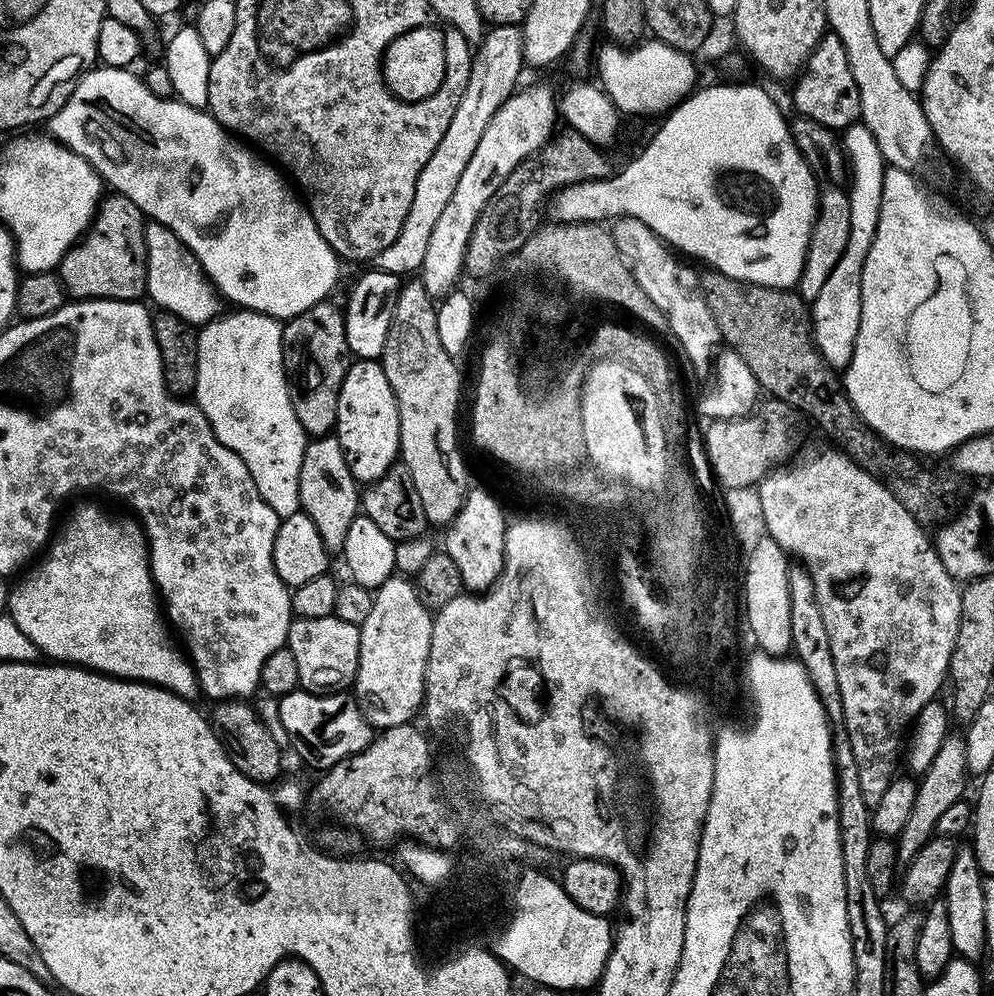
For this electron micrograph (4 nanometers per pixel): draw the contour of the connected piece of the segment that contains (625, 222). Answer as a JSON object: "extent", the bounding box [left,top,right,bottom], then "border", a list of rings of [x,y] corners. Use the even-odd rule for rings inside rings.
{"extent":[610,217,722,373],"border":[[[619,217],[611,225],[610,231],[619,252],[628,261],[638,286],[666,317],[669,333],[672,332],[679,340],[693,368],[698,372],[709,373],[722,338],[718,324],[699,289],[699,273],[678,262],[673,251],[641,220]]]}

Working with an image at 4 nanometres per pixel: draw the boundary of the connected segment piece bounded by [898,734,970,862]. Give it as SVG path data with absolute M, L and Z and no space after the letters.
M949 734L939 747L938 754L935 755L929 768L919 777L914 806L910 809L910 818L906 821L906 826L902 826L898 837L898 856L901 861L911 861L916 851L927 840L932 839L938 826L938 818L942 818L942 813L949 806L954 806L954 802L965 799L964 783L967 780L970 780L970 773L966 766L966 742L963 735Z

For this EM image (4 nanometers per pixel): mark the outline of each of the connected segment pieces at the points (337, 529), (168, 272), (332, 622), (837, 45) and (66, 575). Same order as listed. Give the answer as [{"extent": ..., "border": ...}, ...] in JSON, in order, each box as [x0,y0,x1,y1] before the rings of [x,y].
[{"extent":[298,434,362,553],"border":[[[334,434],[318,436],[305,443],[302,470],[298,474],[298,494],[301,509],[314,522],[314,526],[318,526],[318,534],[322,534],[322,542],[329,553],[343,553],[346,530],[350,530],[350,522],[358,515],[362,492]]]},{"extent":[144,223,222,326],"border":[[[145,223],[144,237],[148,247],[147,299],[152,299],[157,309],[178,314],[178,318],[187,324],[201,326],[210,323],[219,312],[222,302],[204,267],[197,262],[196,255],[164,224]]]},{"extent":[286,614,360,692],"border":[[[335,614],[326,618],[293,619],[286,646],[298,662],[300,688],[305,692],[342,692],[356,679],[360,665],[360,630],[357,625],[342,622]]]},{"extent":[792,30,860,130],"border":[[[831,30],[825,31],[824,37],[804,63],[795,84],[796,89],[792,92],[792,100],[797,108],[795,111],[807,120],[833,130],[843,130],[860,120],[858,86],[854,86],[854,74],[850,74],[850,61],[846,59],[842,38],[835,36]]]},{"extent":[7,504,198,697],"border":[[[84,504],[81,508],[73,510],[72,517],[65,522],[64,529],[61,530],[60,537],[58,536],[59,532],[55,539],[47,545],[46,551],[43,553],[44,561],[37,568],[29,567],[23,573],[24,581],[17,588],[15,585],[8,593],[7,615],[11,616],[14,622],[18,622],[18,630],[22,630],[22,634],[26,634],[30,638],[30,642],[34,642],[34,646],[38,646],[41,653],[53,661],[61,664],[79,664],[81,668],[91,668],[92,671],[102,672],[105,676],[119,676],[121,680],[138,680],[146,684],[156,684],[160,688],[174,693],[175,696],[195,697],[198,692],[196,669],[193,668],[191,659],[178,647],[177,641],[162,615],[162,604],[158,599],[156,581],[152,579],[148,537],[144,535],[143,527],[135,519],[119,520],[116,516],[107,516],[102,509],[95,508],[92,504]]]}]

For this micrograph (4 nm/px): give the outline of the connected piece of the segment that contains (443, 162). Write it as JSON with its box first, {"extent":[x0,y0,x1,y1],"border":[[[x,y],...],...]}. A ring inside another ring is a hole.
{"extent":[374,24,525,278],"border":[[[494,24],[491,25],[484,33],[484,39],[480,41],[475,49],[472,57],[472,69],[470,70],[470,78],[466,82],[466,94],[462,94],[462,102],[458,102],[458,110],[454,110],[454,118],[450,118],[450,126],[446,126],[446,134],[442,134],[442,142],[438,142],[438,147],[434,149],[434,154],[430,154],[430,162],[426,162],[426,166],[422,166],[422,174],[418,174],[418,186],[414,190],[414,202],[410,202],[410,214],[406,214],[406,222],[402,226],[402,230],[398,234],[398,238],[394,238],[394,242],[390,242],[390,246],[386,246],[386,250],[382,250],[376,255],[374,264],[381,272],[389,272],[401,278],[407,277],[409,274],[419,273],[422,262],[426,258],[426,245],[430,243],[430,233],[434,231],[434,226],[438,222],[438,217],[442,215],[442,210],[446,210],[446,205],[450,203],[450,198],[454,194],[455,188],[458,186],[458,178],[462,178],[462,173],[466,171],[466,162],[470,162],[470,158],[474,155],[474,149],[478,146],[478,141],[482,139],[482,134],[486,134],[486,126],[490,122],[490,118],[494,118],[494,114],[502,107],[513,92],[517,91],[518,85],[521,83],[520,71],[525,71],[524,63],[524,34],[520,24]]]}

